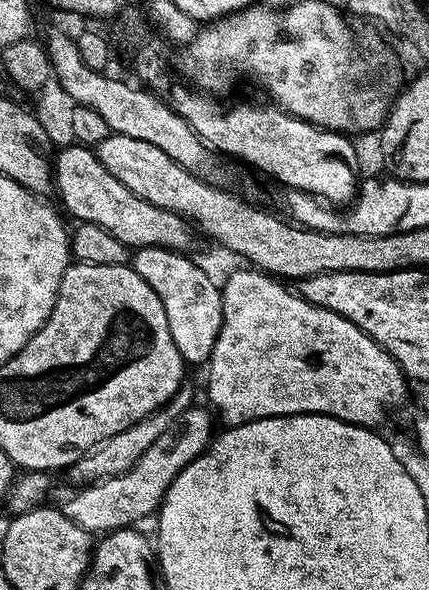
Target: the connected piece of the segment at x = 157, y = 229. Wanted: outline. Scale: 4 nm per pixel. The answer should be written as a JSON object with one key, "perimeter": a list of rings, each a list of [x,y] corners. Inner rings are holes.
{"perimeter":[[[71,144],[65,150],[57,149],[54,154],[54,194],[76,217],[77,223],[89,222],[106,228],[122,244],[129,248],[141,246],[165,246],[168,250],[187,251],[192,242],[193,227],[189,219],[169,210],[158,208],[130,192],[126,184],[118,184],[106,168],[96,159],[95,149]]]}

